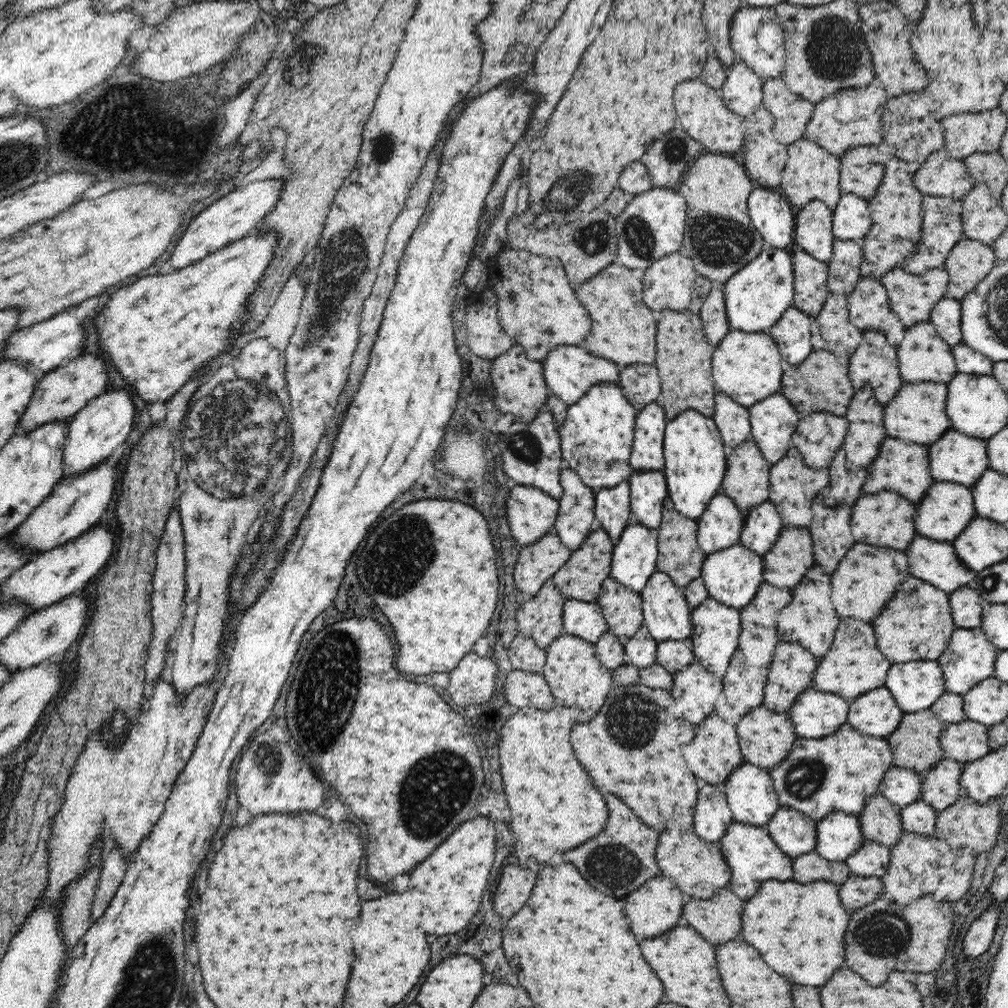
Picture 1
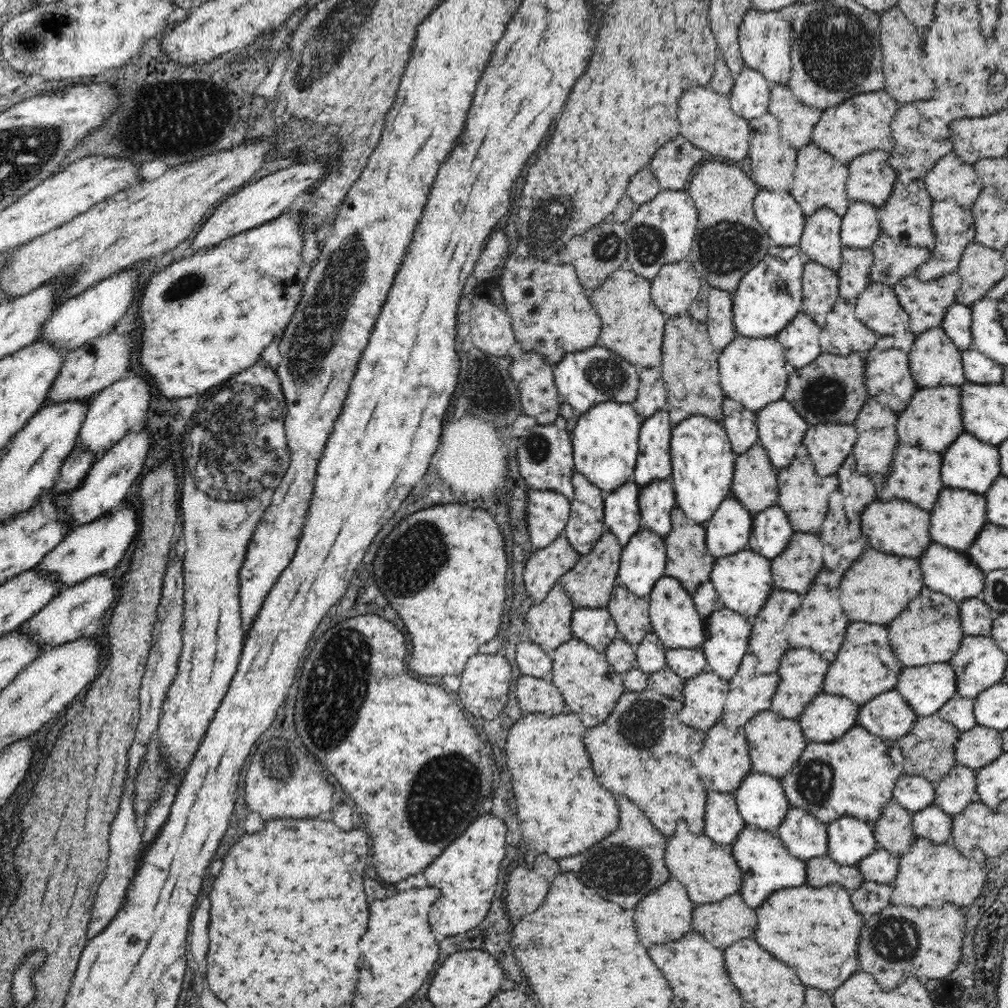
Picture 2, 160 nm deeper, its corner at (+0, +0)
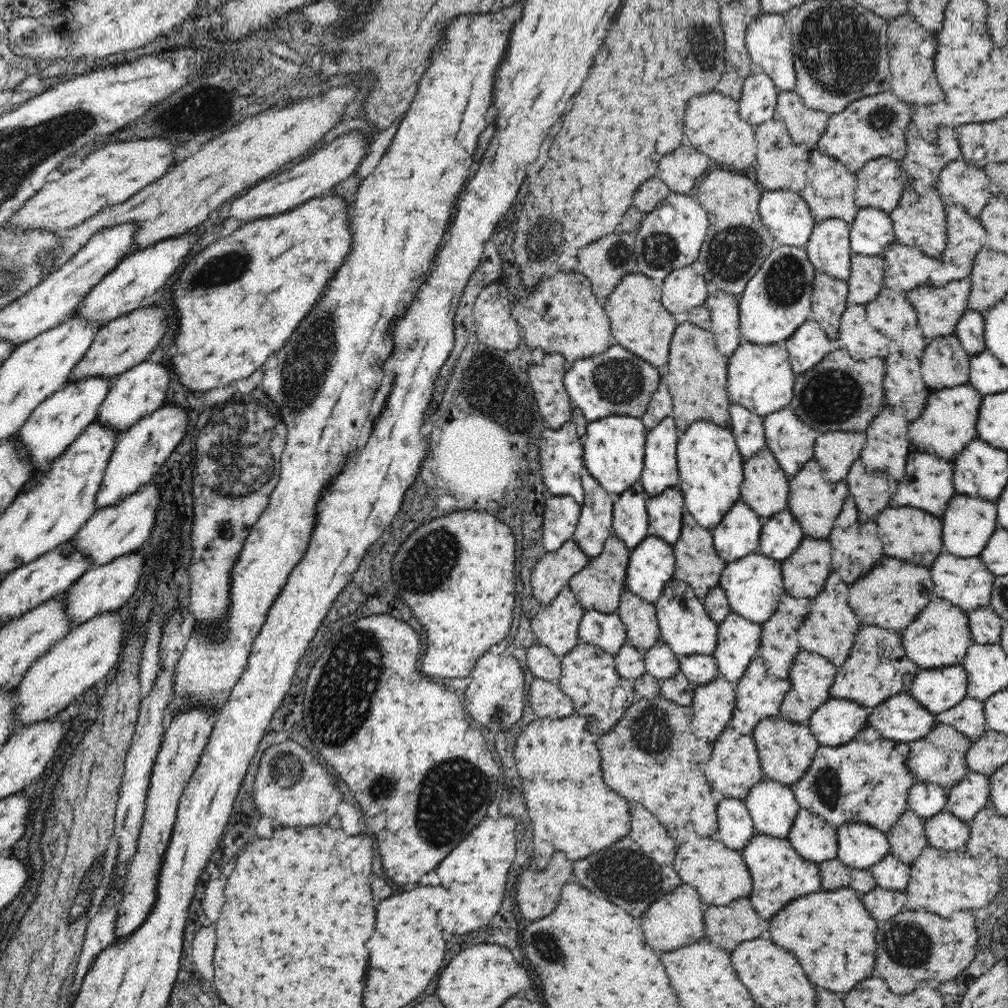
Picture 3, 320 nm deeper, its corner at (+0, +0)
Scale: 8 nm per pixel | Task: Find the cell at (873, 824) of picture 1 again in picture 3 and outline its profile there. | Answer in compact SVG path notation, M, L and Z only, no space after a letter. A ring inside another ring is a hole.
M908 809L888 831L890 853L903 863L912 865L929 845L925 831L925 819Z

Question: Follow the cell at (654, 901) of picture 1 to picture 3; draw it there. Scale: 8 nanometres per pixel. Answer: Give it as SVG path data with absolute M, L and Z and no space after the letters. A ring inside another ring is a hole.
M682 884L670 896L664 896L651 904L642 916L642 928L646 942L654 950L676 950L693 942L705 940L705 913L706 905L701 901L698 891L689 884Z

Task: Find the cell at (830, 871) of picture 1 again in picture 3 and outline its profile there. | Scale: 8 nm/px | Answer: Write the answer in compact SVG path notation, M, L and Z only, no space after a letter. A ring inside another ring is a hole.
M838 858L819 863L819 869L824 891L848 887L863 895L877 887L876 879L869 869L850 868Z

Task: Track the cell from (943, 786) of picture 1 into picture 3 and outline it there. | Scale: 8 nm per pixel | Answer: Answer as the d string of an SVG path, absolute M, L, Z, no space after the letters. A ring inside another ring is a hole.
M970 771L964 780L948 788L944 808L966 823L970 822L984 807L990 806L991 777Z

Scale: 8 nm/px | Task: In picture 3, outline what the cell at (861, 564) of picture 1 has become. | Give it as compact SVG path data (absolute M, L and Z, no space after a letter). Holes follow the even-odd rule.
M886 556L862 580L852 584L848 602L863 623L901 633L914 623L924 607L936 597L930 572L928 567Z

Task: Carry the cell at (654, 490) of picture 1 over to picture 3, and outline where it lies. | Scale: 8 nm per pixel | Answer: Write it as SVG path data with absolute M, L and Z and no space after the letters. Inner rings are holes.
M677 486L666 488L660 496L649 497L648 536L661 538L671 545L676 544L681 535L685 512L684 497Z

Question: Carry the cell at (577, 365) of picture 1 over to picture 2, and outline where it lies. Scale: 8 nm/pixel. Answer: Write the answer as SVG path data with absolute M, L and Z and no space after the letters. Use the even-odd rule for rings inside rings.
M596 345L585 351L567 354L555 365L555 385L559 396L578 414L587 413L595 404L608 401L632 405L639 384L639 367L604 346Z

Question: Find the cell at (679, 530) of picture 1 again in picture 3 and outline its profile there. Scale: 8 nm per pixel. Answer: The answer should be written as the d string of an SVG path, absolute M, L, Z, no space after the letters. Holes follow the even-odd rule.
M688 512L683 514L683 527L680 538L673 544L676 564L673 574L674 579L688 583L700 599L706 598L719 580L727 562L718 556L714 548L713 531L700 526L696 519Z

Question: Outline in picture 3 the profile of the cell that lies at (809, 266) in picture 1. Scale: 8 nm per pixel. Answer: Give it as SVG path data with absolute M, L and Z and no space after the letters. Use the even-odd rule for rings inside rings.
M816 272L815 278L810 318L818 322L828 338L835 342L839 337L841 316L846 310L849 285L820 272Z

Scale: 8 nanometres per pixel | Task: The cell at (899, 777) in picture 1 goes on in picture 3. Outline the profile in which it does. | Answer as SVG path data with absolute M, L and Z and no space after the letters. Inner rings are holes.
M916 782L908 793L908 806L922 819L932 818L944 811L948 789L931 782Z

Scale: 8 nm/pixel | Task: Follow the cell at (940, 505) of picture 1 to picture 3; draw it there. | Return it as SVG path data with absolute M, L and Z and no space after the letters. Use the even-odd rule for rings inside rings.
M956 494L941 519L944 552L962 558L980 557L980 553L999 526L996 503L968 495Z

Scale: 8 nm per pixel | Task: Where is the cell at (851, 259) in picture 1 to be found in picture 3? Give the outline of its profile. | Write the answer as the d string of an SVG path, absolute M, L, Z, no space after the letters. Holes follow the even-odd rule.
M853 253L851 258L851 275L848 302L868 304L884 288L884 277L887 262L882 256L866 256Z

